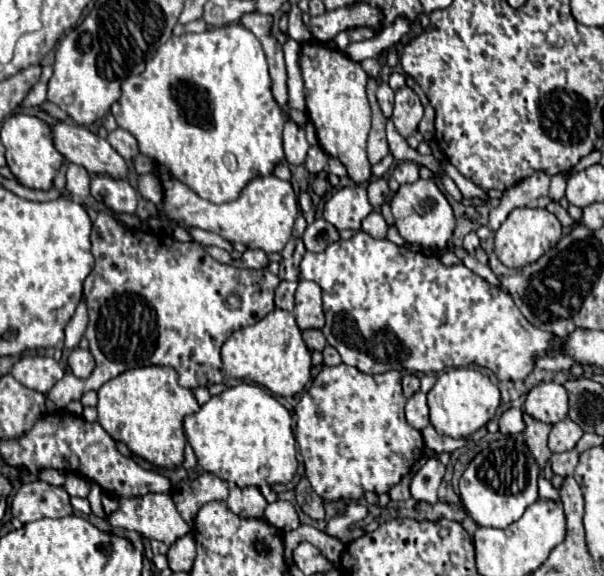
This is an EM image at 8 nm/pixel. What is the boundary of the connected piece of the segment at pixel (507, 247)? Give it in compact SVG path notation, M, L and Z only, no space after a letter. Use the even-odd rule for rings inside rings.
M517 208L495 232L495 254L509 268L523 268L537 262L549 248L553 248L561 240L561 232L561 222L555 214L543 208Z

